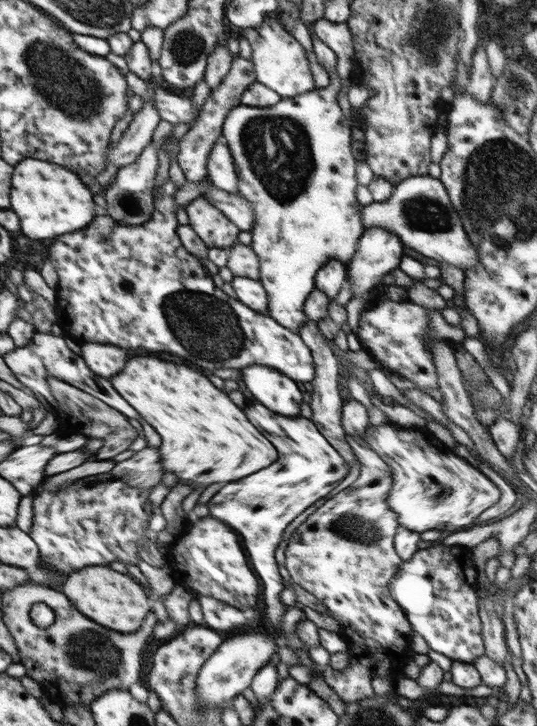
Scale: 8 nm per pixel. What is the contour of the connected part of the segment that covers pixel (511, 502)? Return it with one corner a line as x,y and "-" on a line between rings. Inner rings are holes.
478,460
478,469
489,480
493,480
493,484
497,484
497,488
501,488
501,498
497,504
493,504
493,508
481,512
474,520
474,524
485,524
492,520
497,520
519,504
519,494
508,482
506,482
496,471
490,468
484,462

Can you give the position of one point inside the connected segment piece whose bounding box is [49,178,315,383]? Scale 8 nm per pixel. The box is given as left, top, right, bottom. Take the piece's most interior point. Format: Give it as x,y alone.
138,287

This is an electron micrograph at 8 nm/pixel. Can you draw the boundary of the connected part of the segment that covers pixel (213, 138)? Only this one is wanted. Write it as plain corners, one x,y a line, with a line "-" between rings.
237,55
233,56
227,74
209,93
201,105
194,125
188,129
188,132
181,139
181,152
178,154
178,165
188,183
199,184
199,182
205,180
207,158
211,148
220,136
225,117
231,108
240,103
242,93
255,80
256,76
252,67
252,61
243,59

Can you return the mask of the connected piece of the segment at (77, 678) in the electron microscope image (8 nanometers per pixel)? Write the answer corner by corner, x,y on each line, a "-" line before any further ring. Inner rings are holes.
27,582
11,590
6,590
1,594
3,600
3,618
10,636
12,636
19,663
25,668
25,675
33,678
35,682
45,687
46,694
54,703
63,702
64,704
81,704
90,708
92,702
97,697
105,695
105,693
117,689
128,691
135,682
141,680
141,670
143,670
143,662
141,662
141,654
149,642
149,638
153,636
153,626
157,626
157,616
149,616
149,620
145,620
145,628
141,628
141,632
135,634
121,634
115,630
107,630
105,626
93,622
91,618
87,618
85,614
81,614
71,602
69,598
63,594
62,590
49,587
47,585
33,584
-
36,602
45,602
53,611
57,620
55,624
51,624
49,628
39,628
33,618
31,618
31,608

